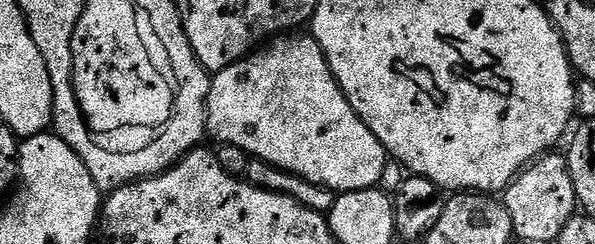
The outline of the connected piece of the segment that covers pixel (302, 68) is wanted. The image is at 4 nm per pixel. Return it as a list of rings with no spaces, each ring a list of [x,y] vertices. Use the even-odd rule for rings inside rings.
[[[303,33],[282,36],[274,40],[265,49],[268,49],[265,53],[253,53],[245,59],[240,59],[234,65],[227,66],[225,69],[216,72],[212,76],[210,91],[207,94],[207,135],[210,138],[213,137],[217,141],[216,144],[241,148],[242,151],[252,158],[263,160],[267,164],[281,168],[282,171],[292,172],[311,184],[321,184],[336,194],[363,191],[371,187],[376,188],[382,182],[384,170],[389,162],[387,151],[381,145],[381,141],[377,141],[373,131],[357,117],[356,111],[349,105],[343,90],[341,90],[339,83],[332,75],[331,67],[328,65],[327,58],[323,55],[320,43],[310,34],[299,34]]]

